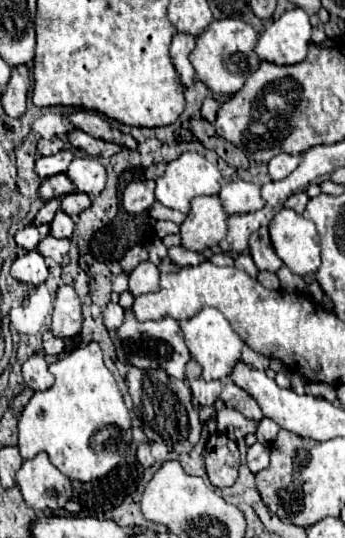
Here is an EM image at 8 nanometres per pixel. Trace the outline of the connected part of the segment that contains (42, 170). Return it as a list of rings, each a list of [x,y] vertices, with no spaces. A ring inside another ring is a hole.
[[[59,151],[59,153],[49,155],[49,157],[39,157],[37,163],[35,163],[35,173],[41,179],[57,175],[57,173],[65,173],[69,163],[71,163],[71,159],[73,159],[71,151]]]

